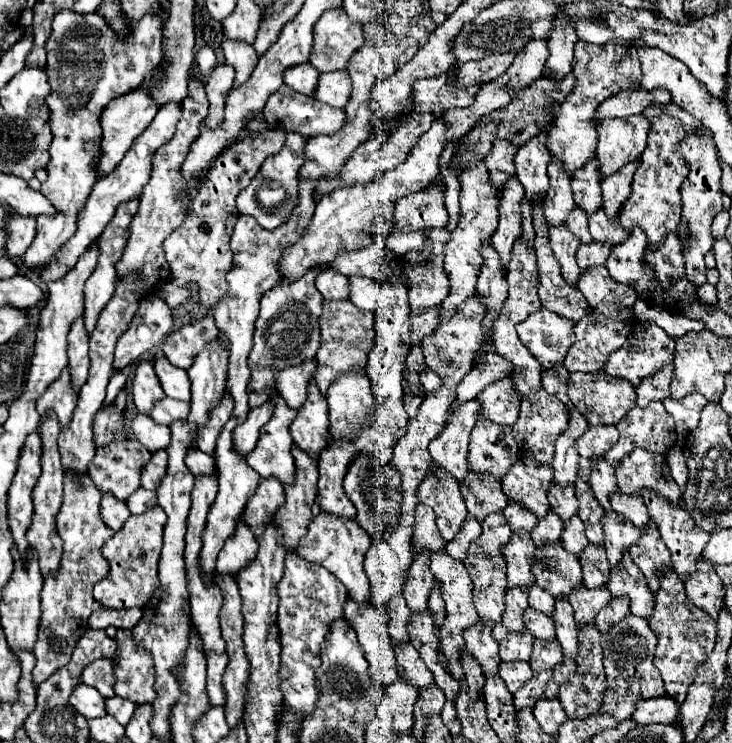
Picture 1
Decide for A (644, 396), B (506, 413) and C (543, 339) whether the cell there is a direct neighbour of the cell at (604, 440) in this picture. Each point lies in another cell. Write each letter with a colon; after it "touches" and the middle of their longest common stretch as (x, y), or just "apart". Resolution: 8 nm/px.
A: apart
B: apart
C: apart

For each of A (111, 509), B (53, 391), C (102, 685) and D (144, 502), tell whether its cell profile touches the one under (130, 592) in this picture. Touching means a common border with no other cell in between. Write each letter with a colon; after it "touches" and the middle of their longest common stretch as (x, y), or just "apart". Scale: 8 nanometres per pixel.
A: touches (125, 521)
B: apart
C: apart
D: touches (143, 511)

